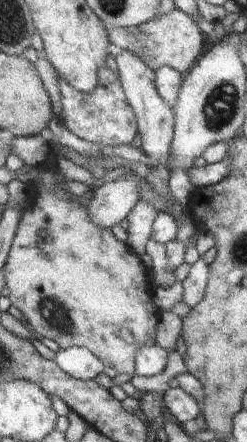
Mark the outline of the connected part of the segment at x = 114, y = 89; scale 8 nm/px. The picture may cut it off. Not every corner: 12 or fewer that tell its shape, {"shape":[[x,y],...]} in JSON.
{"shape":[[103,64],[79,91],[57,69],[63,121],[97,145],[139,133],[120,77]]}

